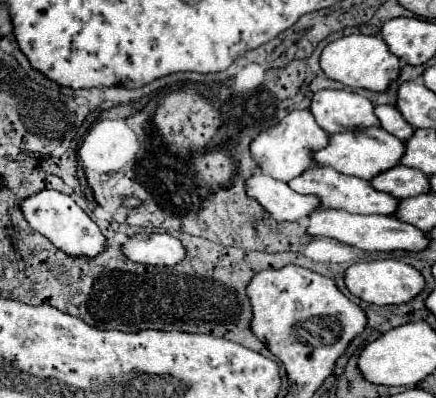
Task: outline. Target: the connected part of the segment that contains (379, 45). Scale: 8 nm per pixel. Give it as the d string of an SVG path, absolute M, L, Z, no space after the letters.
M349 34L349 36L343 36L325 46L325 50L321 54L321 70L327 74L327 78L337 80L349 88L387 92L391 82L395 82L399 78L401 60L389 52L389 48L381 36Z

